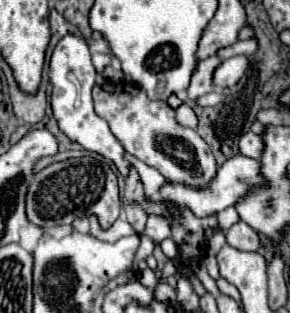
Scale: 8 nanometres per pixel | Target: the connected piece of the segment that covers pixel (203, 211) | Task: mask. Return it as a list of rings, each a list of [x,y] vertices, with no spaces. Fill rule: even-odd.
[[[238,154],[238,156],[234,156],[234,158],[228,158],[228,160],[218,168],[218,174],[216,174],[214,182],[210,182],[210,186],[200,188],[200,190],[194,190],[194,188],[188,188],[188,186],[178,186],[178,184],[166,182],[166,184],[160,188],[160,194],[162,194],[164,200],[170,200],[170,202],[176,202],[176,204],[188,206],[194,214],[198,214],[198,216],[202,218],[202,216],[218,214],[218,212],[222,212],[224,208],[238,204],[238,202],[250,192],[250,186],[264,186],[264,184],[266,184],[266,180],[264,180],[264,176],[260,174],[260,160],[246,158],[246,156]]]

